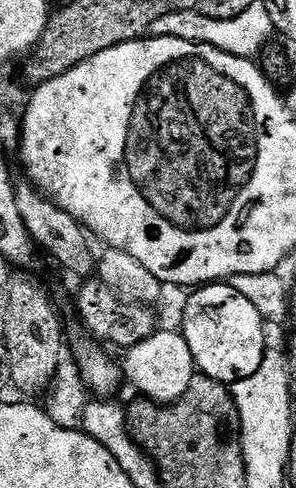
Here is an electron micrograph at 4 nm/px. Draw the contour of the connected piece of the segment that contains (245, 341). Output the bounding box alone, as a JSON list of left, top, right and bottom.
[181,281,265,380]

